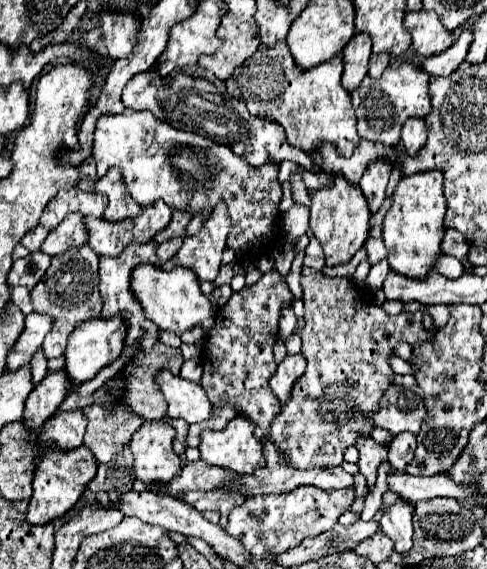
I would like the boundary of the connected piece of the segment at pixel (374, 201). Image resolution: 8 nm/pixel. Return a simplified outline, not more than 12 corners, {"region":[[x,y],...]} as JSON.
{"region":[[371,162],[359,182],[371,214],[385,200],[391,166]]}

